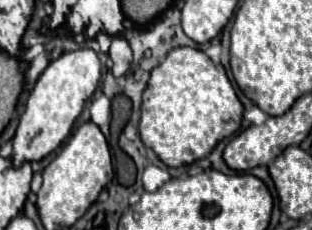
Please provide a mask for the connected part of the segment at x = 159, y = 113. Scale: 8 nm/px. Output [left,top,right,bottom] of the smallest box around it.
[138,48,244,168]

